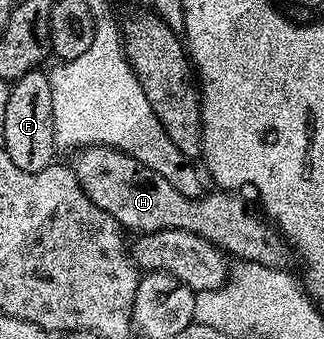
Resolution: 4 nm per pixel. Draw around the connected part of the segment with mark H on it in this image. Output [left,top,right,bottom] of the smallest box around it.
[71,144,291,270]

